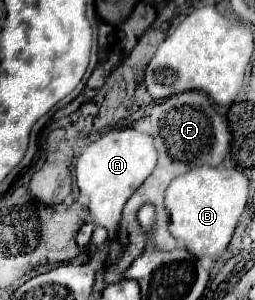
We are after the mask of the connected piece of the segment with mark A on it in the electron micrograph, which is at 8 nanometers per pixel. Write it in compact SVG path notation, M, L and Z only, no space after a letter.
M113 129L105 133L101 139L83 149L83 153L75 159L75 181L83 197L87 197L87 207L97 225L105 227L109 239L115 239L117 227L121 221L121 211L133 191L151 175L157 163L157 151L153 145L153 137L147 133L139 133L135 129Z

